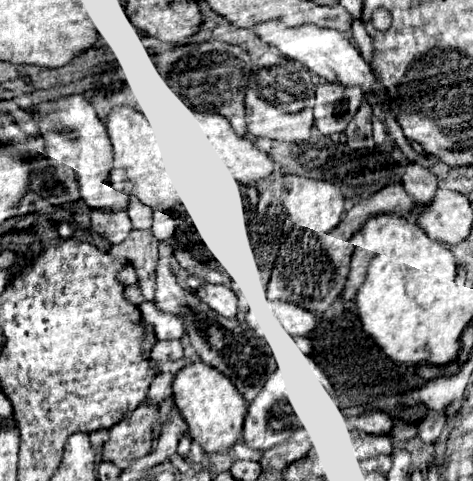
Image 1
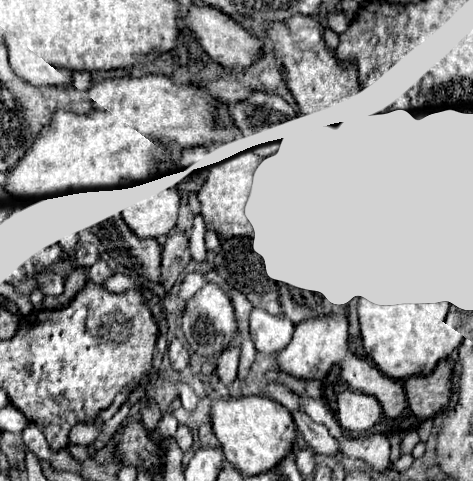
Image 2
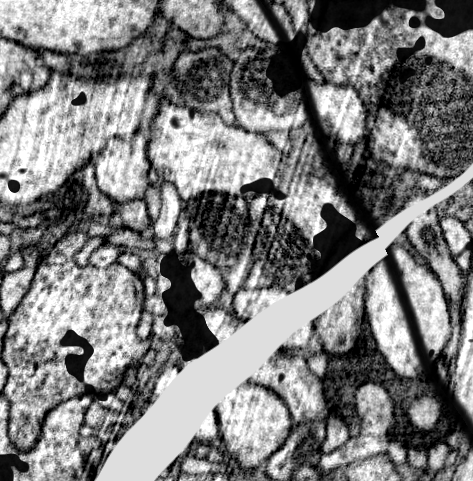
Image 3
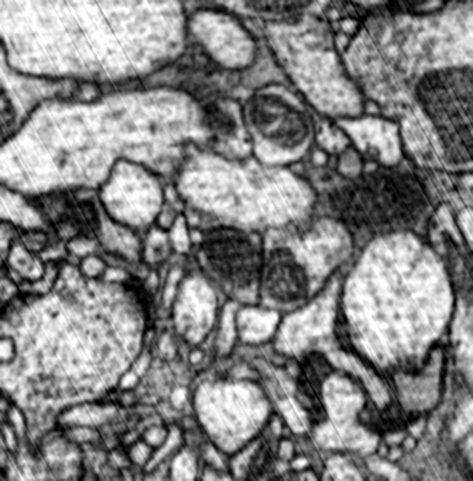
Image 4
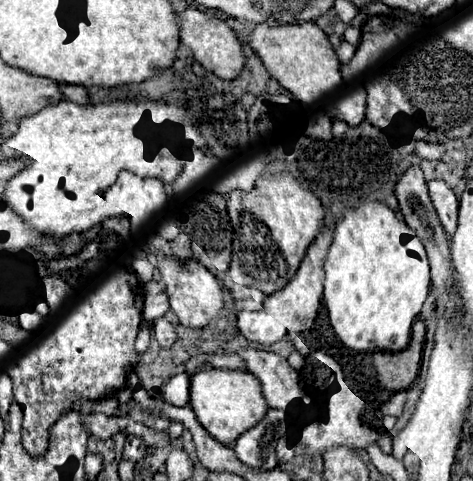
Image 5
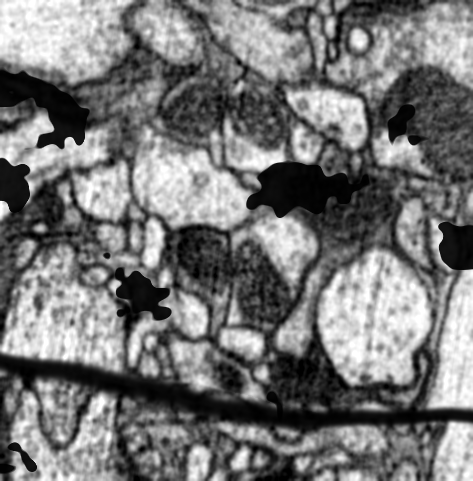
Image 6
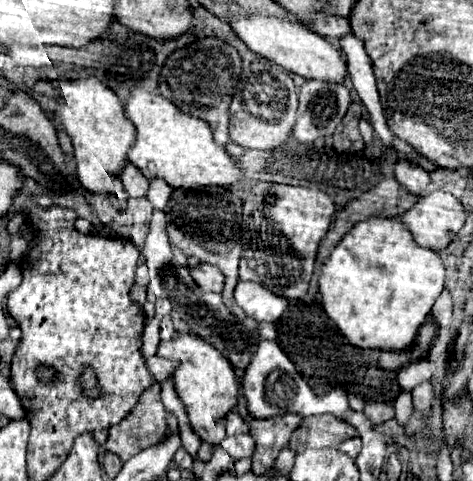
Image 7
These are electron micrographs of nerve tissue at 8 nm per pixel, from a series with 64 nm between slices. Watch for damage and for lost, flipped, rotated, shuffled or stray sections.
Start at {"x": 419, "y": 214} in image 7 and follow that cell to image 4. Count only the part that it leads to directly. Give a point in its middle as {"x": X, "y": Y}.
{"x": 470, "y": 224}

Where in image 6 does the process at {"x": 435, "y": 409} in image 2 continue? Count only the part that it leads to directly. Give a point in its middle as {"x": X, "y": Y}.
{"x": 405, "y": 398}

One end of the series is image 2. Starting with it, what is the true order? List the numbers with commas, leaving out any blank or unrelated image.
2, 4, 5, 3, 6, 1, 7

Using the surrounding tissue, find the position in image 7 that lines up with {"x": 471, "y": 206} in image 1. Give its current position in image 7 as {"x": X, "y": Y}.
{"x": 466, "y": 208}

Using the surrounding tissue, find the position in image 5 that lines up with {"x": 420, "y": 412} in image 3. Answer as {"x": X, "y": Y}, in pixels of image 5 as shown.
{"x": 363, "y": 380}

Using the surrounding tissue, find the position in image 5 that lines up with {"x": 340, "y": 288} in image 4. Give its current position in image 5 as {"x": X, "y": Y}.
{"x": 321, "y": 271}

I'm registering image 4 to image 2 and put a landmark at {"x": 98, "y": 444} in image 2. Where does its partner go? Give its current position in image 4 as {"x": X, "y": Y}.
{"x": 80, "y": 430}

